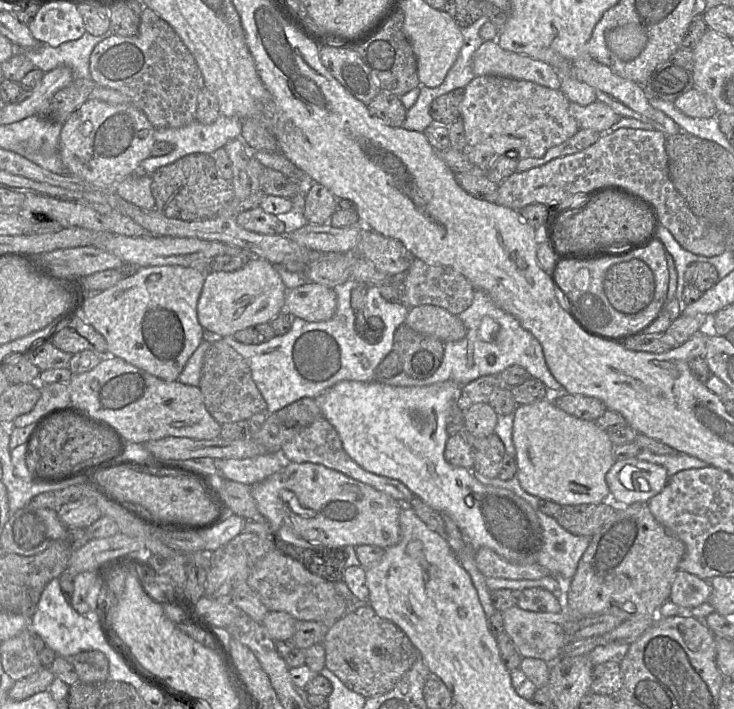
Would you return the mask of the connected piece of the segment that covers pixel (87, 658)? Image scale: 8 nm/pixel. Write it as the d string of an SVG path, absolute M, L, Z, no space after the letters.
M87 650L65 659L74 666L79 682L101 683L107 681L109 666L103 652Z

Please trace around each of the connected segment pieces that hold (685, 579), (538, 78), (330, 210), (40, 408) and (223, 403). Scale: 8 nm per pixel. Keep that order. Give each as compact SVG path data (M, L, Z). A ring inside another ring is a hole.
M678 569L673 579L670 600L678 606L692 609L708 602L711 594L712 586L707 580Z
M496 40L485 41L473 57L475 76L493 75L526 80L554 90L561 90L560 79L547 63L502 49Z
M317 182L308 184L303 213L308 223L329 224L337 209L337 198L326 187Z
M51 383L40 386L41 397L34 408L13 420L15 427L26 427L41 421L51 411L71 405L69 383Z
M224 341L213 342L206 350L198 388L207 411L220 425L248 420L256 413L268 413L267 404L252 379L248 364Z

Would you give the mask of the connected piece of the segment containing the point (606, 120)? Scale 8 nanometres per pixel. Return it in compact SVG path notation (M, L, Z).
M599 100L587 106L570 102L568 110L576 120L579 129L590 129L599 133L610 129L622 118L610 106Z

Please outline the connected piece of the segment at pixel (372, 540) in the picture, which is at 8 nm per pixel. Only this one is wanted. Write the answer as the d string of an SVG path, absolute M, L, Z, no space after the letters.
M285 462L278 472L251 485L251 494L273 532L288 527L296 537L313 546L376 545L387 548L400 539L401 502L321 464Z

